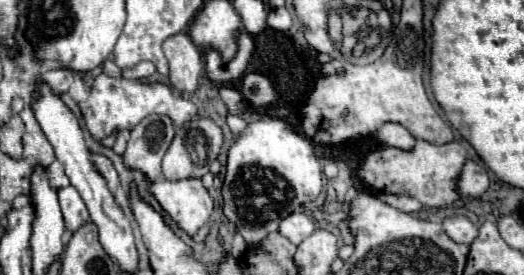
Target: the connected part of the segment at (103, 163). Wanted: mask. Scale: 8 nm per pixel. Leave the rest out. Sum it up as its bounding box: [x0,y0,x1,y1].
[92,154,118,194]

